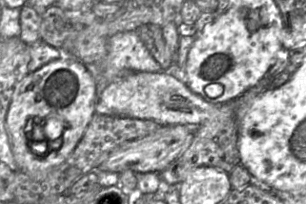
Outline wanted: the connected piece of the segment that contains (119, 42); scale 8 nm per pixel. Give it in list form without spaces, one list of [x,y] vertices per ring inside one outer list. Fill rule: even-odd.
[[[125,31],[108,38],[108,54],[99,64],[85,64],[97,85],[97,100],[110,83],[132,72],[162,72],[162,67],[145,46],[137,31]]]

